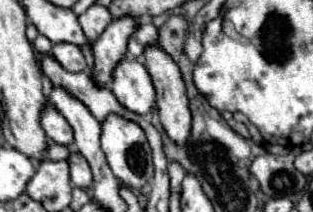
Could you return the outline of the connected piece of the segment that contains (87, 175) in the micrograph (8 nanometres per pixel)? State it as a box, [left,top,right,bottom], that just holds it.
[68,152,92,188]

